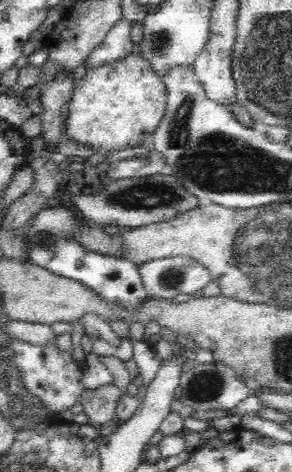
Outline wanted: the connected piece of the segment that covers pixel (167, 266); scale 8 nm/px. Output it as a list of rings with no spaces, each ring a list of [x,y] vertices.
[[[187,255],[149,260],[139,266],[147,295],[155,299],[172,299],[177,294],[192,294],[211,282],[207,267]]]

